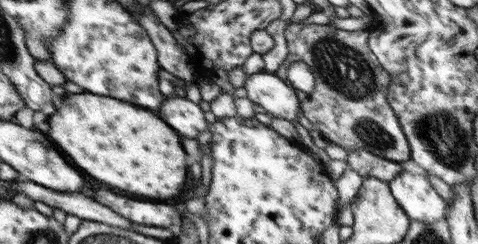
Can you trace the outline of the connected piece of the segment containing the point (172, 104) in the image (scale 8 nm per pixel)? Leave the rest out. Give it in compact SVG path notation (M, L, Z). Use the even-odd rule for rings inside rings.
M180 96L169 97L161 107L167 123L173 129L179 129L179 133L197 137L199 133L209 129L209 123L205 119L205 112L197 103Z

